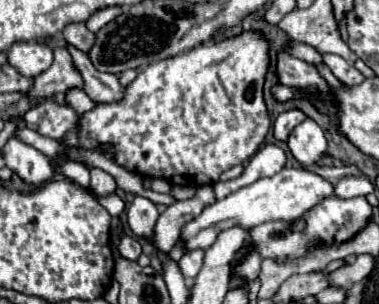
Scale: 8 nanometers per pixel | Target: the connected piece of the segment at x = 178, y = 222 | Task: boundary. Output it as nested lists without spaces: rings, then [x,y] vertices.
[[[199,186],[193,198],[177,200],[175,204],[167,206],[157,220],[153,244],[159,250],[169,252],[173,244],[179,240],[183,226],[197,218],[197,214],[201,214],[201,210],[205,210],[205,206],[211,206],[215,200],[217,198],[213,186]]]

